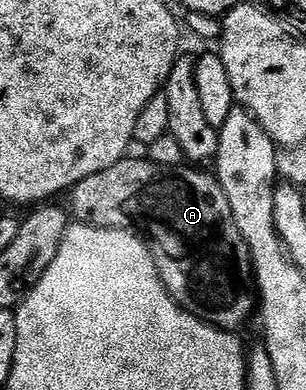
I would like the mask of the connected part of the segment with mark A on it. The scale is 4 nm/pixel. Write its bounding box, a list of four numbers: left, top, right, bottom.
[66,156,258,332]

